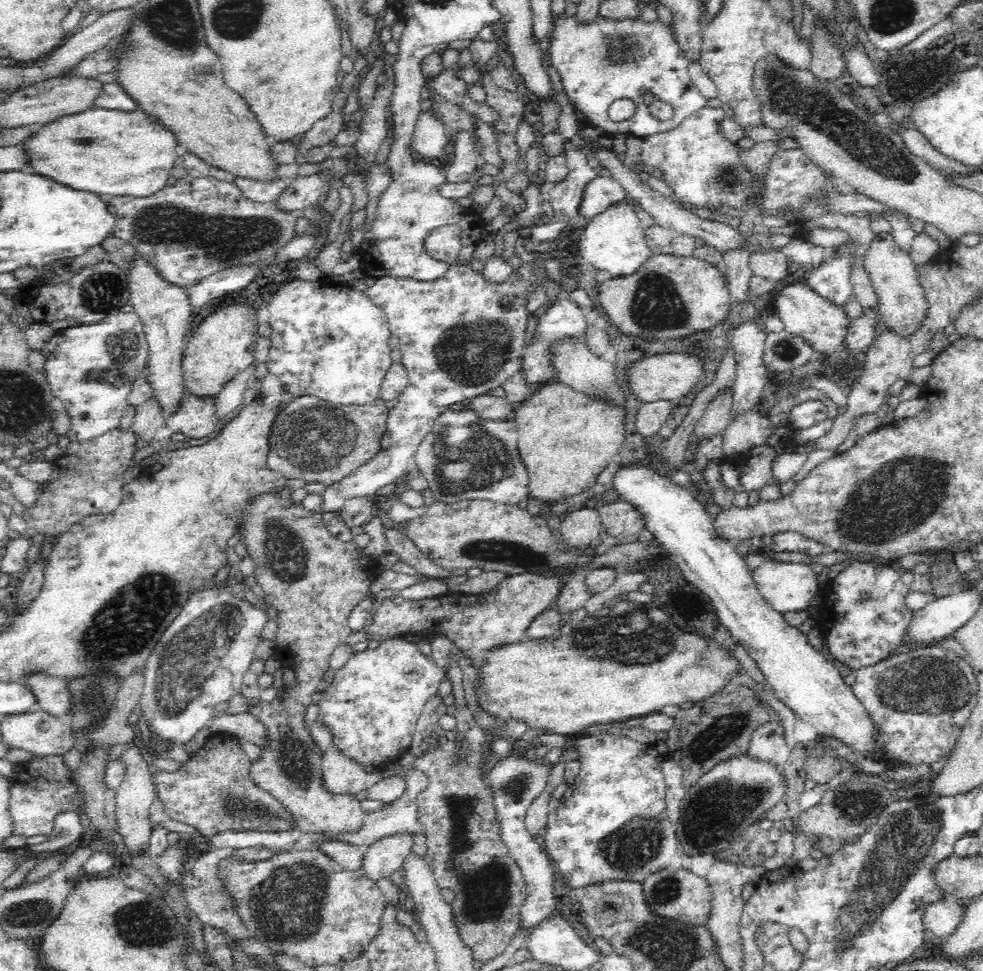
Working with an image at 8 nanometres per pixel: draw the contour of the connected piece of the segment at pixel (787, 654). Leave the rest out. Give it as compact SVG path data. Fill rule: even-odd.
M627 465L620 468L612 480L612 488L618 493L619 498L631 502L647 518L646 530L650 531L658 543L668 549L671 560L682 571L688 582L696 584L714 604L719 622L724 625L734 640L740 642L740 646L756 662L760 672L766 677L766 682L773 689L775 695L808 724L812 724L818 731L819 737L828 736L838 742L842 742L846 748L850 748L852 756L856 758L857 770L868 774L886 774L890 770L910 768L914 763L900 761L896 757L886 757L886 743L880 741L882 727L874 723L872 713L864 707L864 703L856 697L852 687L844 682L844 677L838 668L823 656L823 652L816 650L806 639L806 634L792 627L784 619L782 613L776 612L769 606L761 594L757 591L751 571L733 547L732 542L722 540L713 530L713 517L706 512L704 505L700 505L684 487L670 480L663 474L642 465Z

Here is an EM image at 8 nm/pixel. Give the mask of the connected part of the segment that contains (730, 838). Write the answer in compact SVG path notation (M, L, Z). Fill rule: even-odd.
M750 753L732 755L705 772L684 795L676 836L689 857L725 850L752 824L763 820L764 812L776 806L788 790L782 766Z

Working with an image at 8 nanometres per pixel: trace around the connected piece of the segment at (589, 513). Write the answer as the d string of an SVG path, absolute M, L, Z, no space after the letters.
M590 504L569 510L561 521L558 529L561 542L578 549L592 544L598 538L602 525L597 507Z

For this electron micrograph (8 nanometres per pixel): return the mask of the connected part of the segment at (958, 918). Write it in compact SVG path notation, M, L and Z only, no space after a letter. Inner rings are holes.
M952 896L944 903L932 904L925 915L924 925L940 939L952 937L964 921L965 910L962 909Z

